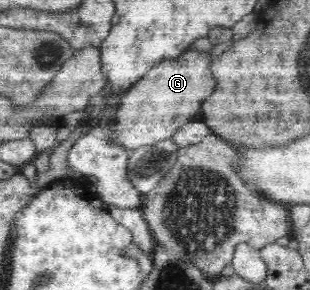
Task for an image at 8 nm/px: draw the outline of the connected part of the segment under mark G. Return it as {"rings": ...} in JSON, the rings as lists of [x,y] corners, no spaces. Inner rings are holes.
{"rings":[[[187,52],[177,58],[159,61],[131,86],[121,98],[118,110],[117,142],[132,151],[171,138],[195,114],[202,112],[202,102],[214,92],[218,82],[210,69],[211,56],[205,52]]]}

